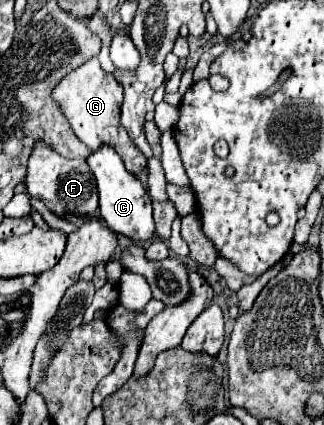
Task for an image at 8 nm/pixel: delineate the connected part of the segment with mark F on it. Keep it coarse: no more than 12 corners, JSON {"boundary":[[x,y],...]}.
{"boundary":[[35,142],[29,196],[57,214],[93,214],[95,178]]}

